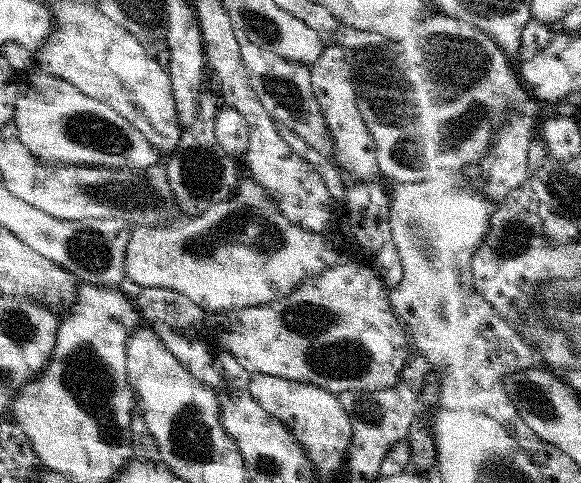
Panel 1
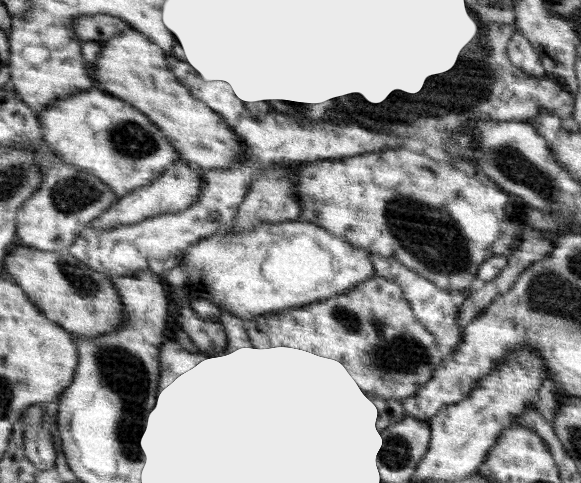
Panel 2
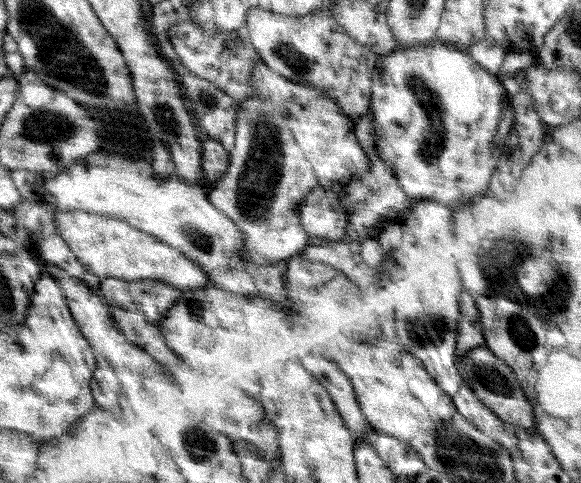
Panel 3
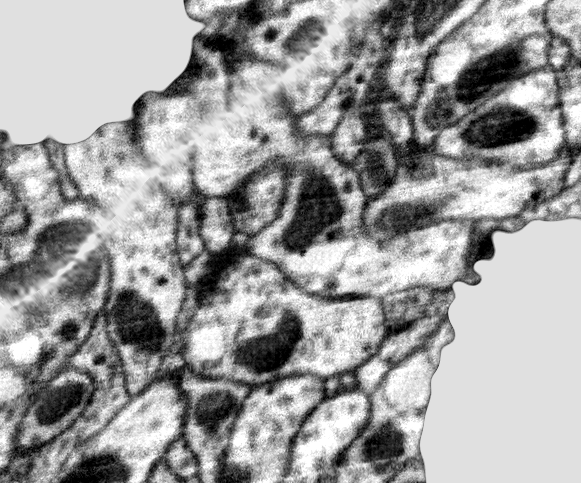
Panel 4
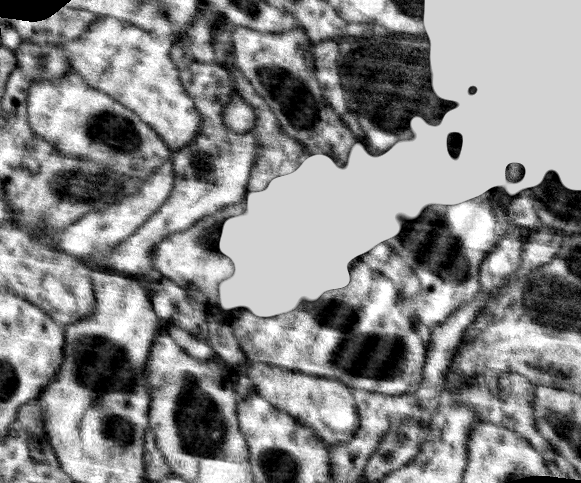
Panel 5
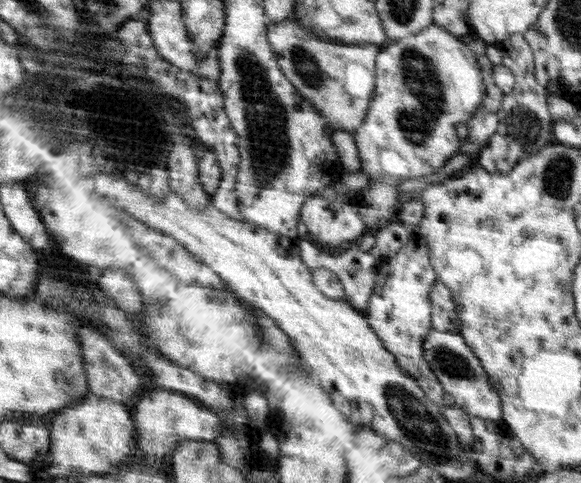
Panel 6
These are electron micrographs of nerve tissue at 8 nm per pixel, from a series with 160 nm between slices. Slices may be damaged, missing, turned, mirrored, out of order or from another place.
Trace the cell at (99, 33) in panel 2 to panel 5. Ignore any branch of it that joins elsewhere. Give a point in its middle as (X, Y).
(53, 24)

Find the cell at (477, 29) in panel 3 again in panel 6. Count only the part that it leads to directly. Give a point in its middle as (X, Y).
(451, 12)

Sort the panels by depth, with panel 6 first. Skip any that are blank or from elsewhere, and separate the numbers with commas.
6, 3, 4, 1, 5, 2

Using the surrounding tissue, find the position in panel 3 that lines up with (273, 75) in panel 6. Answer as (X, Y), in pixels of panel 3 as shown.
(274, 85)

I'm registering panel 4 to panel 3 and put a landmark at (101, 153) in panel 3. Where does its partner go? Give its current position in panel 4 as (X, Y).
(467, 154)

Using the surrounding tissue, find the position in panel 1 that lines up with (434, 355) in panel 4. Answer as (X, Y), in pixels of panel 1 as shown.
(141, 357)

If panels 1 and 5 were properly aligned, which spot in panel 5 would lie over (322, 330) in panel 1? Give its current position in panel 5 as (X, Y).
(321, 323)

